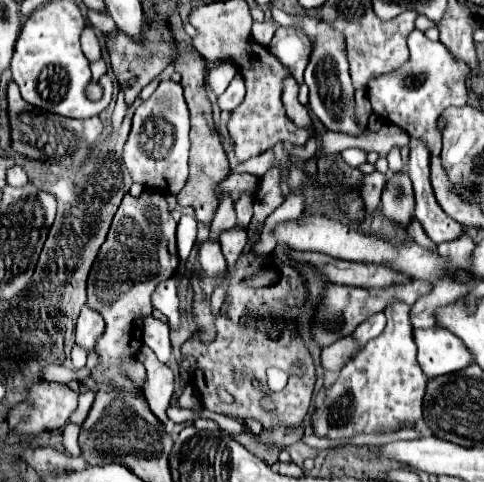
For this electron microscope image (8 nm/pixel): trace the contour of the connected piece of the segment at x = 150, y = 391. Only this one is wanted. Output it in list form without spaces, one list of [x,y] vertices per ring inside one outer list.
[[[145,344],[137,352],[137,360],[143,362],[143,366],[147,368],[147,384],[143,392],[147,396],[149,408],[161,422],[167,422],[165,410],[169,408],[169,400],[173,394],[173,370],[167,364],[159,362],[153,350],[149,350],[149,346]]]

